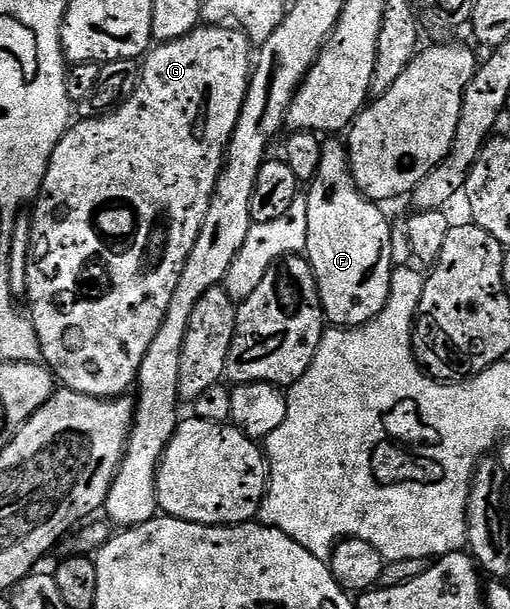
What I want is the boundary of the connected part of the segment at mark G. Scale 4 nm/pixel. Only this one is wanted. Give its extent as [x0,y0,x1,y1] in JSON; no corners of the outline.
[27,24,251,398]

